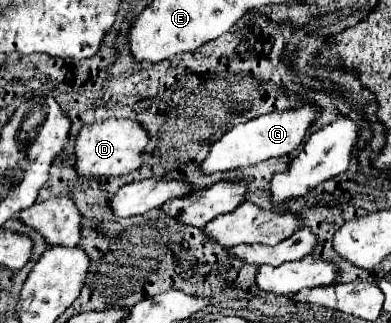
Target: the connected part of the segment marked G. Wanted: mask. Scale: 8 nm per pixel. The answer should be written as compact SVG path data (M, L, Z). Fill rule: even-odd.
M297 101L295 107L289 107L285 111L273 111L267 115L259 115L247 123L231 127L219 141L211 145L209 157L203 161L203 171L205 173L215 173L215 171L229 171L229 169L241 169L249 167L253 163L265 161L269 157L281 157L289 155L303 143L309 127L317 121L321 115L321 107L309 101Z

